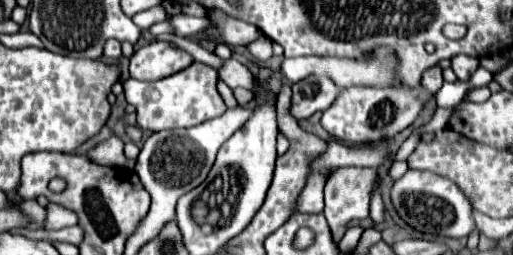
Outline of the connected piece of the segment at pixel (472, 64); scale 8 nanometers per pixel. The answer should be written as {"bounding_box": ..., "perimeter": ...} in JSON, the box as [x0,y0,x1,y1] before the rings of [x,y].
{"bounding_box":[452,55,478,81],"perimeter":[[[458,55],[452,59],[452,69],[460,81],[470,81],[472,73],[478,69],[478,59],[470,59],[468,55]]]}

